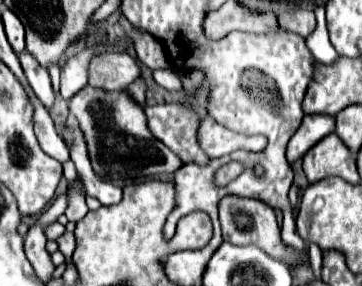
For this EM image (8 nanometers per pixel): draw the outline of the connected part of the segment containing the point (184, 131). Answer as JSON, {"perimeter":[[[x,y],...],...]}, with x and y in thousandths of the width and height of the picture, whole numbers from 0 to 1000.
{"perimeter":[[[403,367],[398,395],[420,472],[475,521],[503,570],[580,570],[580,549],[547,500],[547,409],[536,388],[503,367]]]}

